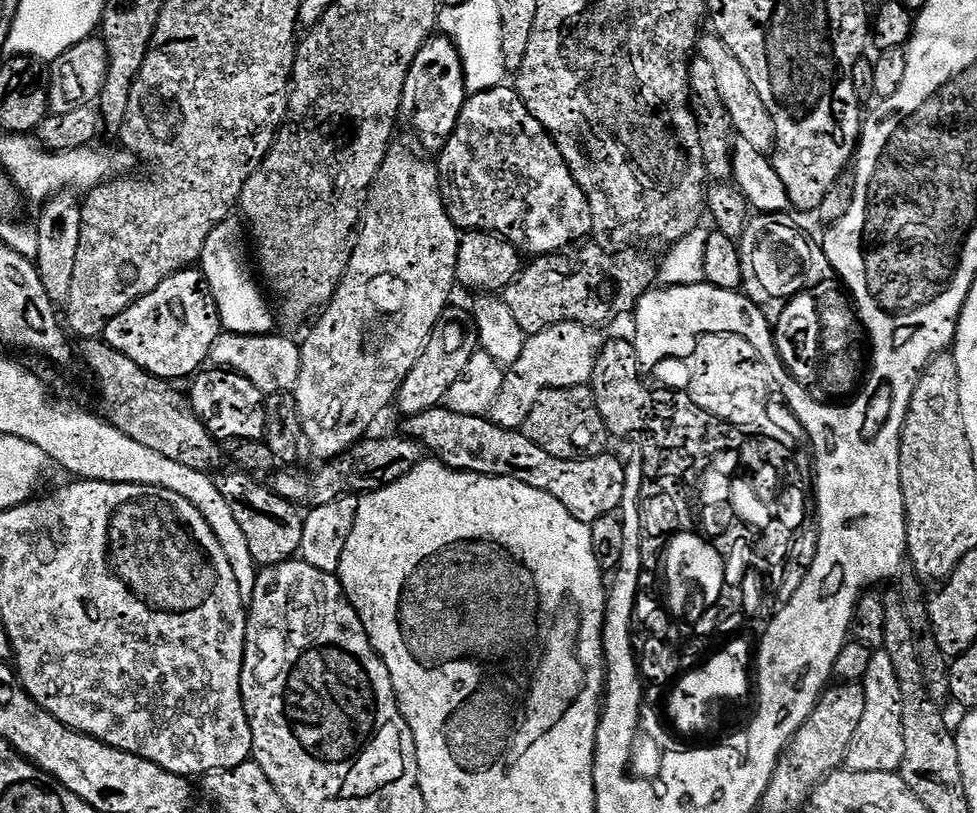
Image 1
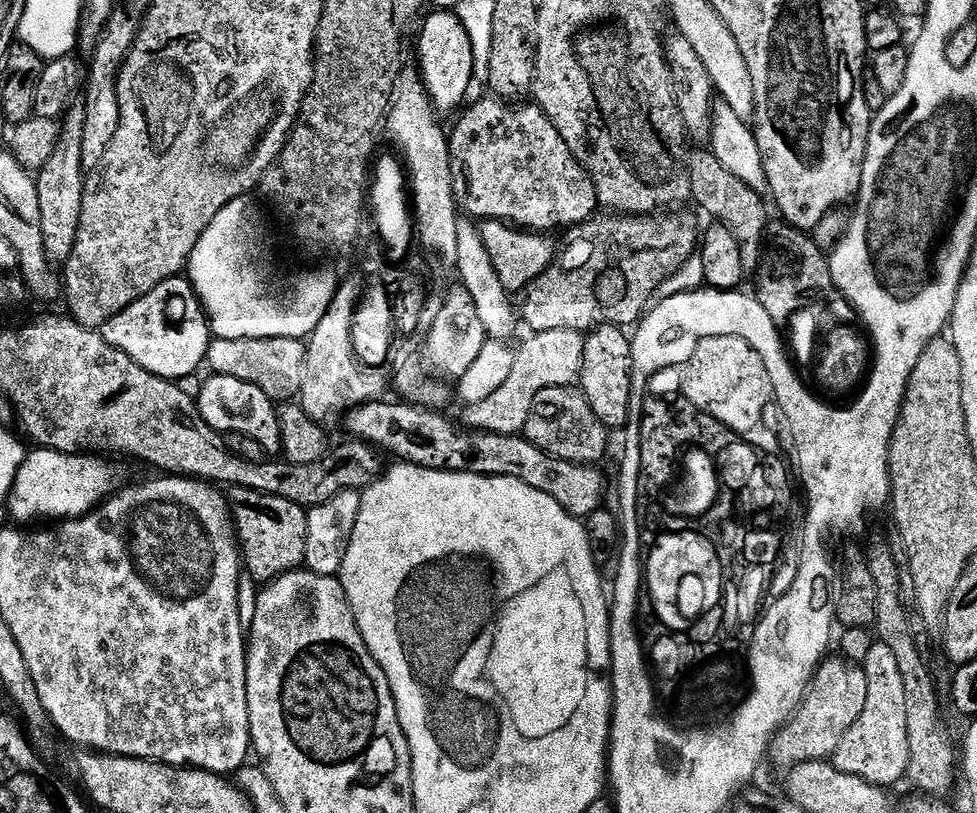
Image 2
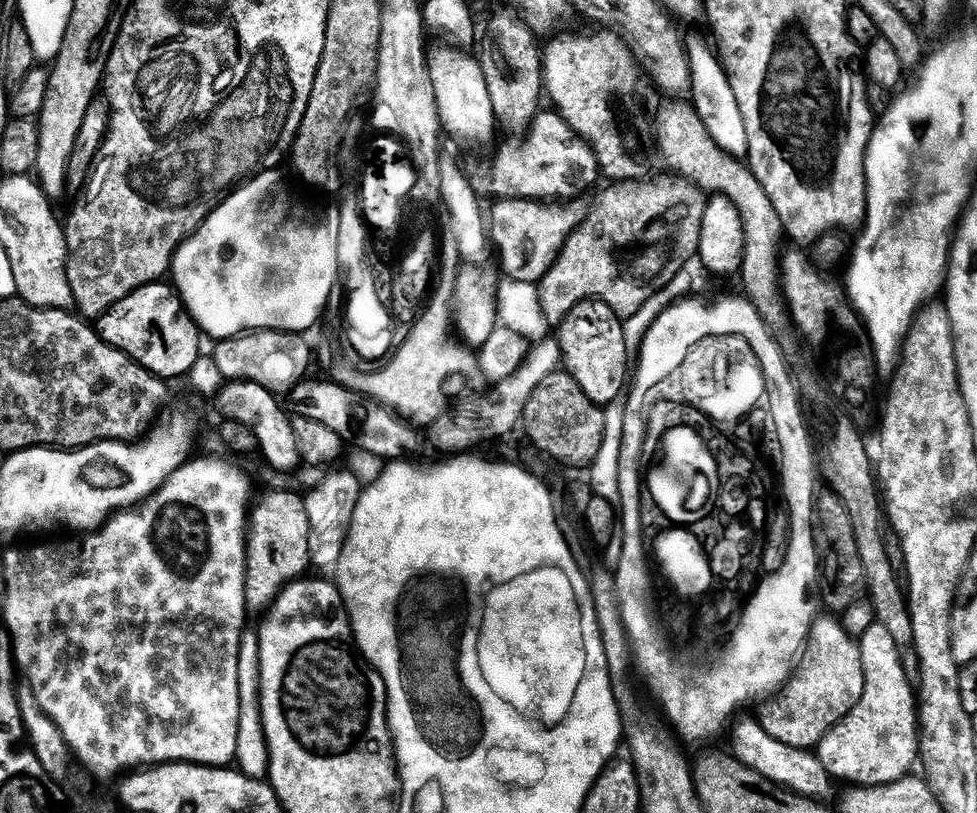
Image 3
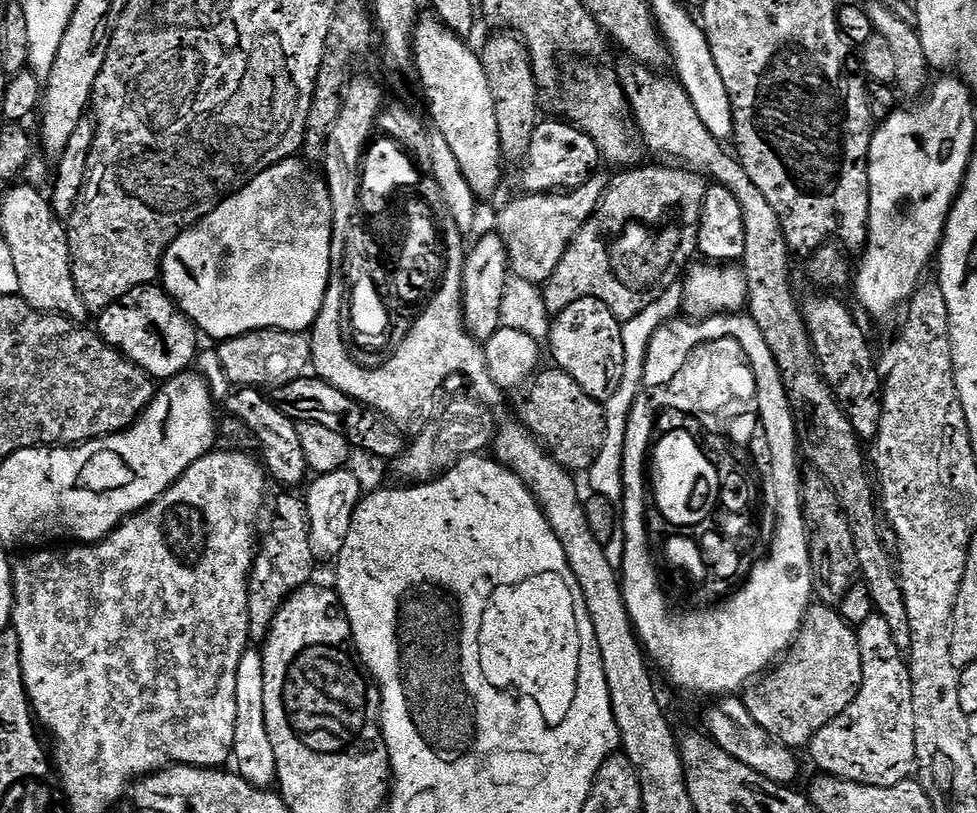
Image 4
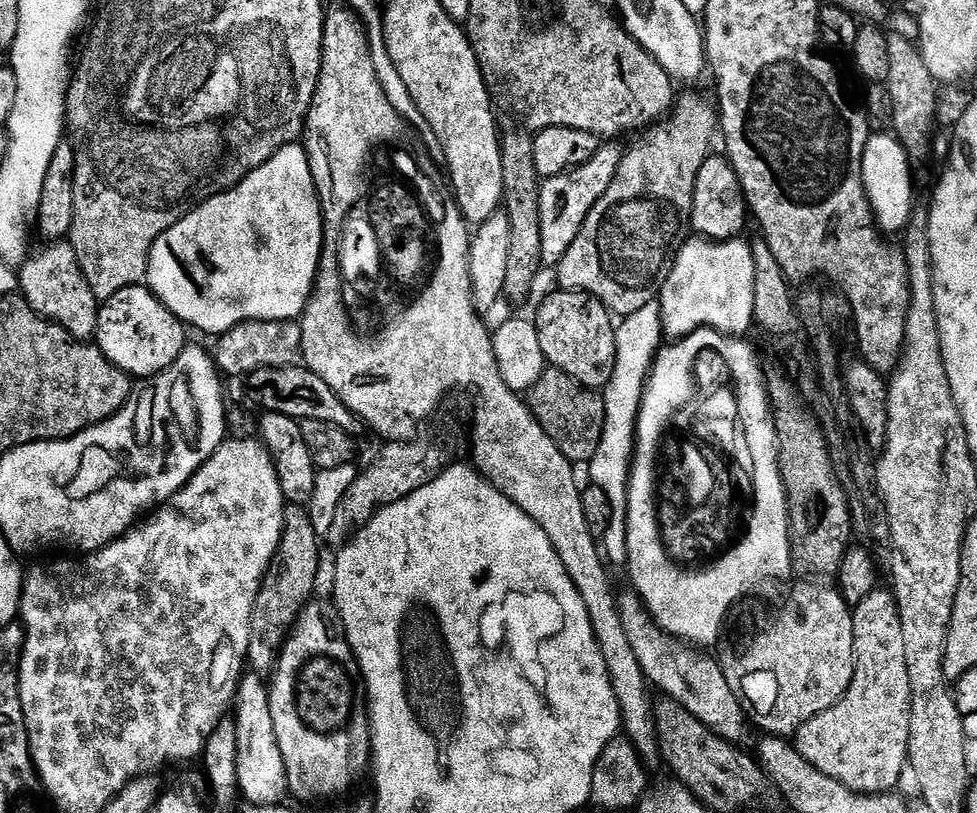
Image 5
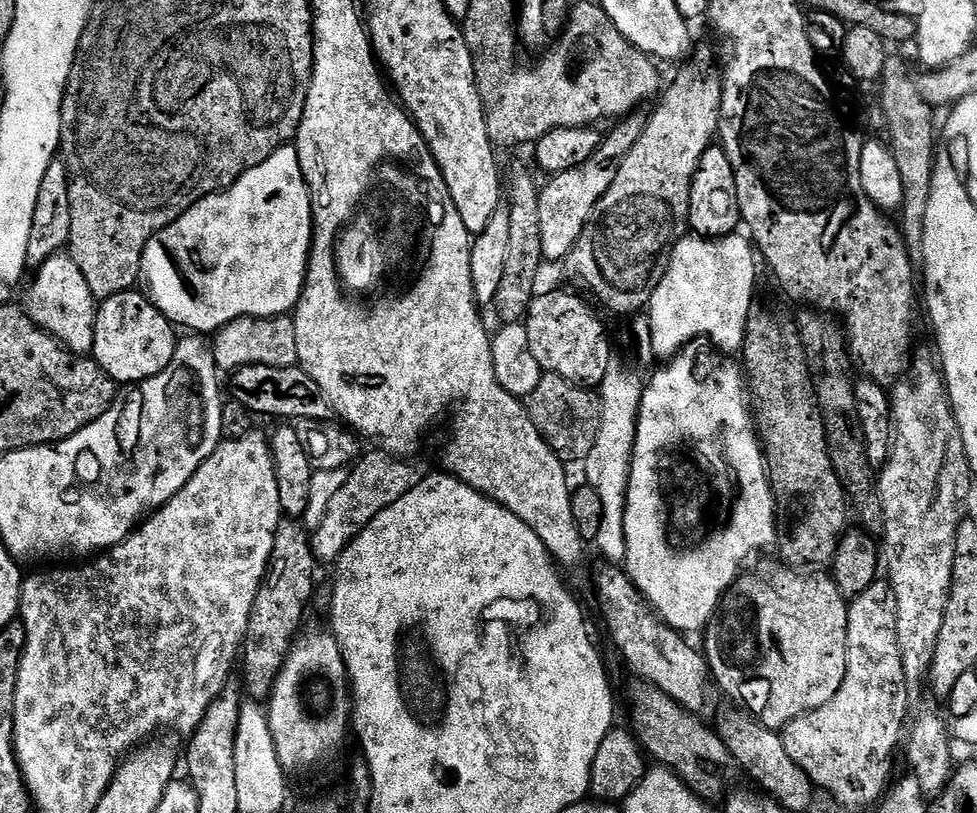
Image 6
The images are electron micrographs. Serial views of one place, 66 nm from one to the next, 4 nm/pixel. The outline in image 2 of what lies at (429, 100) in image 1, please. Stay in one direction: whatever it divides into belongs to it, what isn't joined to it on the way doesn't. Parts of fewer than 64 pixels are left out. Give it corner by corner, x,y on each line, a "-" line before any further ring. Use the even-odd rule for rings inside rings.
432,10
428,17
423,17
424,25
420,28
420,64
418,71
424,88
428,91
428,98
432,101
432,107
437,113
452,112
464,100
468,87
474,84
476,63
474,62
474,50
462,22
452,10

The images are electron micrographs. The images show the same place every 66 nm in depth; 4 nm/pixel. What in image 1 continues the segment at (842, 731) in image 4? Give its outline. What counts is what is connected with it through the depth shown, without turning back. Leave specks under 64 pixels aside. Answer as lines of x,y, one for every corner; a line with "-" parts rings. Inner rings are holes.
873,651
870,670
866,670
862,683
866,694
866,714
862,714
862,722
858,722
858,730
848,747
847,771
899,773
906,742
902,726
902,690
898,690
898,674
894,674
890,654

